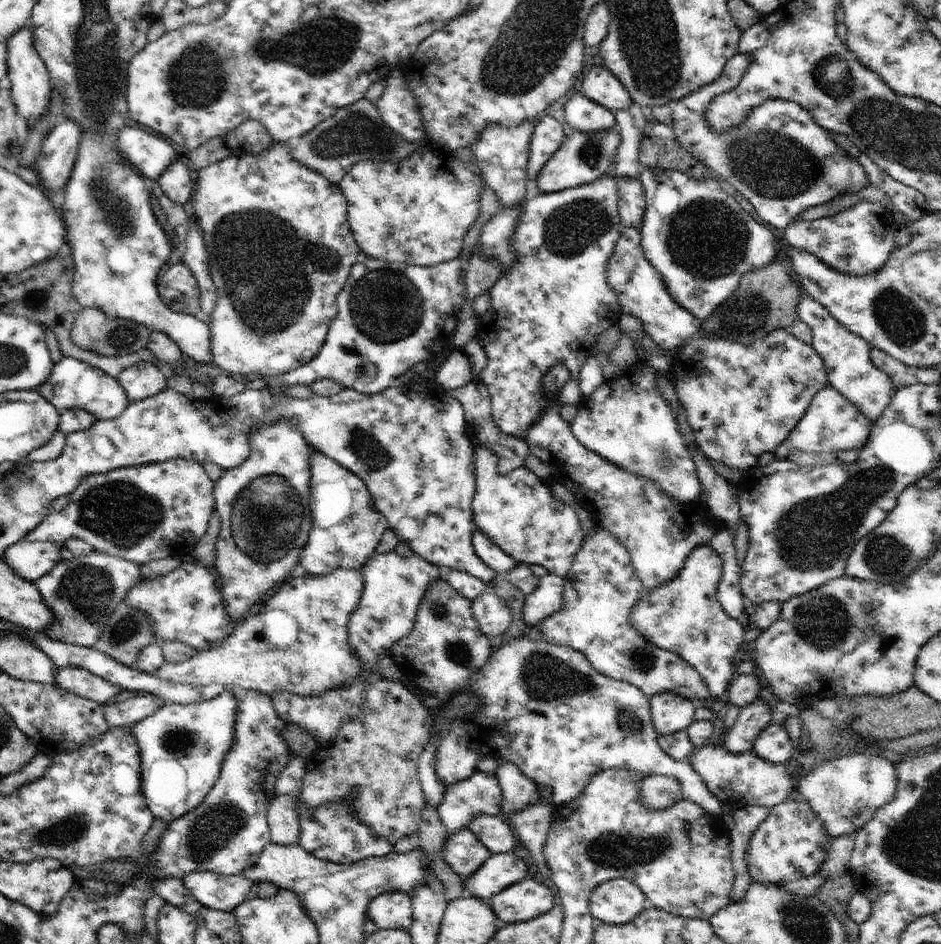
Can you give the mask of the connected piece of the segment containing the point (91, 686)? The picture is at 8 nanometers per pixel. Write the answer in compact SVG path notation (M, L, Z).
M85 668L58 669L55 682L64 690L68 689L78 696L96 701L101 705L105 705L110 698L114 698L122 692L121 686L112 684Z

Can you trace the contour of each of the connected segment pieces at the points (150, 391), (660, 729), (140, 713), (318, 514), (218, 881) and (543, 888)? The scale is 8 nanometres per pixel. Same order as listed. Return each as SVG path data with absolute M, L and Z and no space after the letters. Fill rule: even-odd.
M137 362L118 375L119 383L131 403L156 396L166 389L168 376L151 362Z
M662 693L653 696L651 717L658 735L673 735L687 728L694 722L693 714L697 704L682 695Z
M146 693L123 703L105 705L104 718L110 729L132 727L152 716L164 703L162 698Z
M311 450L309 456L310 508L313 523L294 576L328 576L338 568L361 569L371 557L382 534L389 528L387 520L374 506L372 495L363 480L320 451Z
M194 871L183 878L184 886L204 907L232 913L243 902L258 897L258 883L242 875L220 875L210 871Z
M531 878L505 888L489 901L497 918L507 924L538 918L555 907L552 890L546 884Z

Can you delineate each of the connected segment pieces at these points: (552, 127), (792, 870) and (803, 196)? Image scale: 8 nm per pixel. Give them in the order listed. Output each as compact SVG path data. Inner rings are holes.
M550 112L540 117L531 136L529 159L527 162L529 198L536 189L535 178L538 176L538 173L562 146L566 137L562 122L552 117Z
M790 799L774 807L755 828L746 851L747 869L752 881L765 885L782 885L800 878L816 876L828 858L832 836L823 820L806 802Z
M738 53L726 63L722 74L712 84L672 104L674 119L672 128L681 146L696 160L699 160L709 170L713 178L727 180L732 190L741 192L765 222L768 222L770 226L785 229L800 213L809 208L826 204L826 201L830 202L838 197L840 192L826 184L826 180L822 176L820 162L826 156L838 154L842 149L830 136L829 131L814 122L805 108L799 104L778 99L766 101L759 107L754 107L745 122L736 129L723 135L714 133L705 119L705 112L708 110L710 102L718 95L732 92L740 84L742 77L749 71L754 61L754 55Z

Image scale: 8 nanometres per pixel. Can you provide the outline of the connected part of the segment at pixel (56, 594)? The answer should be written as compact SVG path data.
M96 551L87 557L75 557L58 563L33 582L53 612L54 624L46 627L42 634L53 641L92 648L116 607L141 580L141 567L137 564Z

